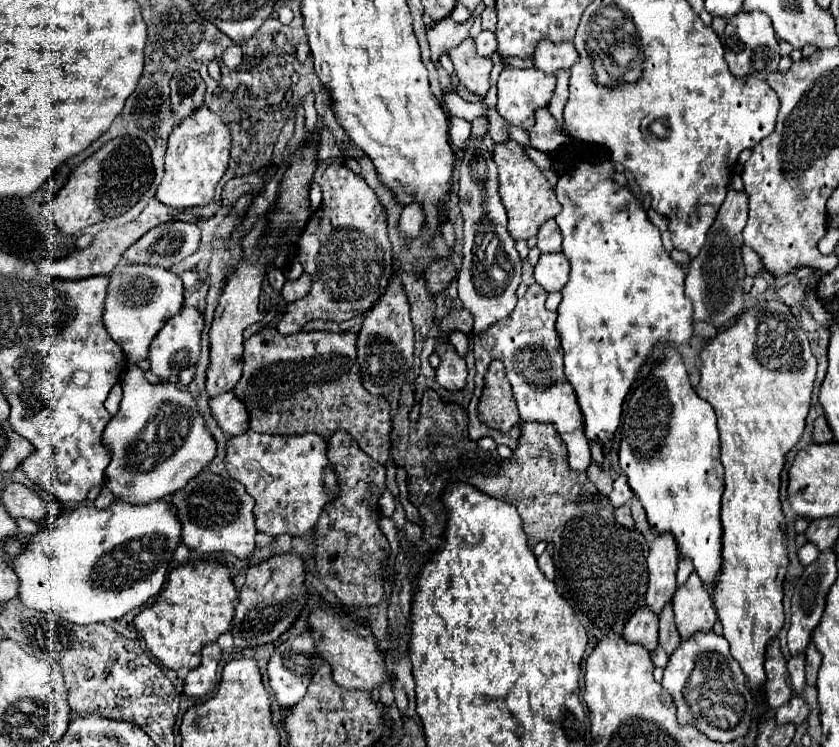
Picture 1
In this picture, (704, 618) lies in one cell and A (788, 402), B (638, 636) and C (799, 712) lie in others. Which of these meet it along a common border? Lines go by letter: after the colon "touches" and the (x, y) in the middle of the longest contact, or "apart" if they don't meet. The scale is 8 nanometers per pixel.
A: touches (713, 603)
B: apart
C: apart

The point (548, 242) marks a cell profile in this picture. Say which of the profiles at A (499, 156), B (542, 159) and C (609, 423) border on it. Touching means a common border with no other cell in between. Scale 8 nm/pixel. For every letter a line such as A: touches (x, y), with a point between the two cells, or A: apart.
A: touches (543, 223)
B: apart
C: touches (560, 232)

